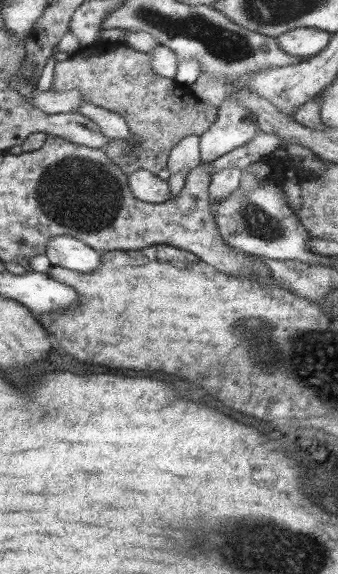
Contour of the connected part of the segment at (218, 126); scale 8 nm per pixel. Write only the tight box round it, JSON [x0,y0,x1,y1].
[200,98,258,163]

